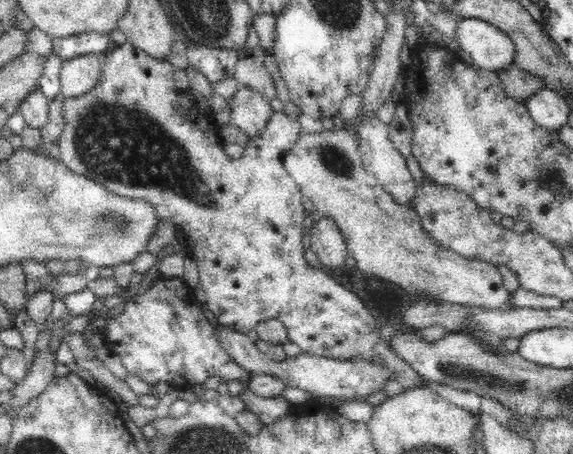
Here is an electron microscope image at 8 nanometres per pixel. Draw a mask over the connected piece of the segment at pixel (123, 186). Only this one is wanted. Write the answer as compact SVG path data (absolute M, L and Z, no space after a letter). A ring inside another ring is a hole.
M130 42L119 45L118 48L112 50L110 54L105 54L103 59L103 66L100 77L96 86L94 86L87 94L75 97L66 98L64 100L64 120L65 126L58 142L59 145L59 160L67 167L73 174L81 175L82 177L92 179L96 182L102 183L112 193L122 195L124 198L131 199L145 199L153 203L157 210L158 218L162 221L170 221L179 229L183 229L184 244L188 250L193 254L197 261L197 269L199 270L199 284L202 287L207 298L207 306L212 313L218 318L218 323L228 327L234 327L234 330L242 333L248 333L253 330L257 324L270 319L278 319L284 323L287 330L288 340L297 344L302 353L308 353L319 357L330 357L336 359L366 359L372 363L380 363L388 369L394 371L396 380L405 388L411 389L417 386L421 376L411 368L410 365L404 364L391 352L389 342L382 340L377 331L378 322L374 320L370 308L362 302L362 298L358 294L354 294L352 290L348 290L346 286L338 284L332 276L328 276L324 272L324 268L312 268L310 264L306 264L304 260L304 218L306 218L306 211L302 205L302 191L296 185L294 179L286 173L284 164L284 154L293 148L298 140L298 134L302 132L298 118L290 117L285 113L273 112L270 115L268 124L258 136L251 137L248 142L248 148L245 149L241 158L232 159L226 154L223 146L223 140L218 134L218 126L212 122L198 122L199 108L196 108L196 102L190 100L188 94L176 90L174 86L174 72L175 69L166 61L162 59L151 58L146 52L139 50Z

